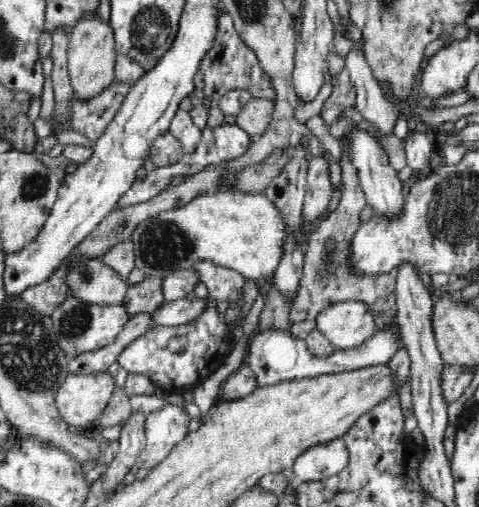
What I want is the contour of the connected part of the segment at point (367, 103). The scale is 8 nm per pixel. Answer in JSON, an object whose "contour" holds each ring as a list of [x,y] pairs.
{"contour":[[[360,42],[354,43],[345,54],[343,70],[350,76],[350,83],[355,89],[353,107],[365,119],[373,122],[380,131],[392,133],[399,110],[385,99],[380,86],[372,77]]]}

